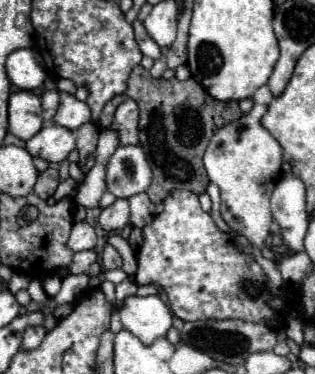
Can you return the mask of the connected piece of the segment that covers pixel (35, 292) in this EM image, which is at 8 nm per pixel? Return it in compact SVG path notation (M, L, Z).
M32 279L32 281L30 281L28 293L30 293L30 297L32 297L36 303L44 303L44 301L48 299L48 295L44 293L44 287L42 287L42 281L40 281L40 279Z

